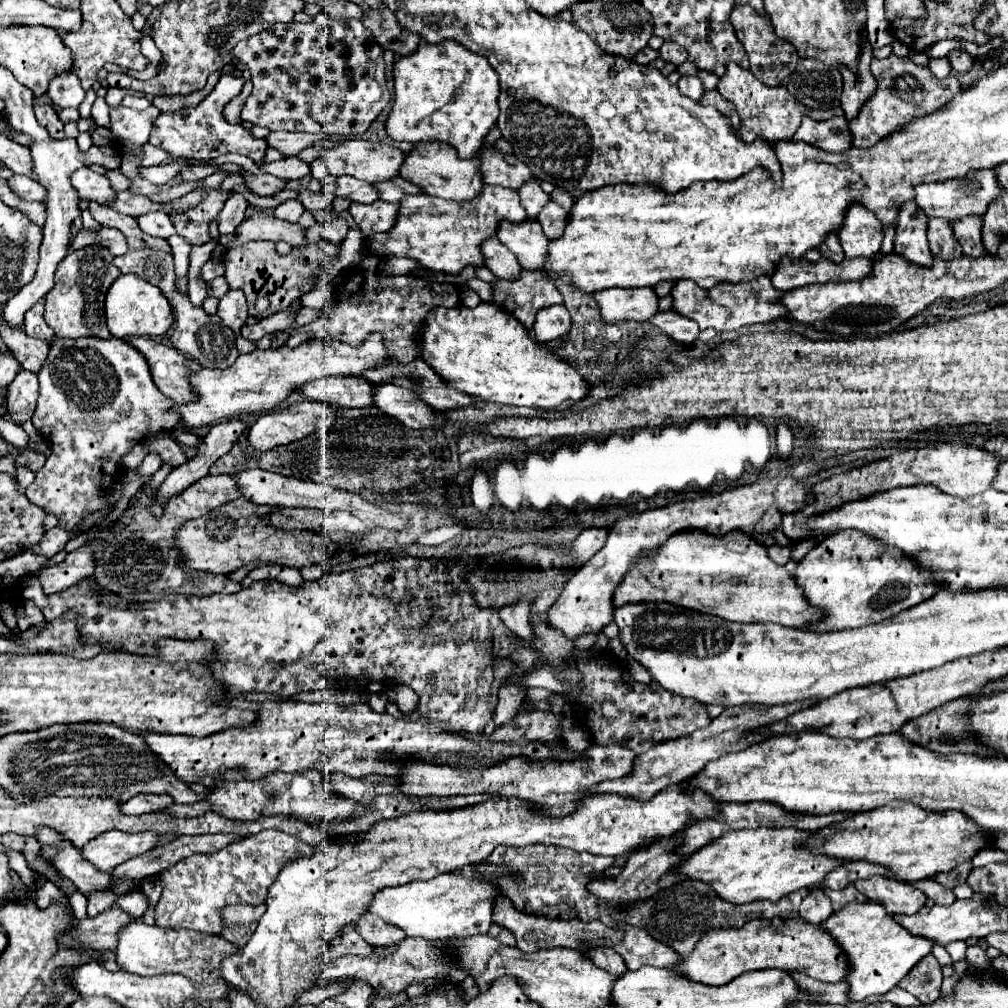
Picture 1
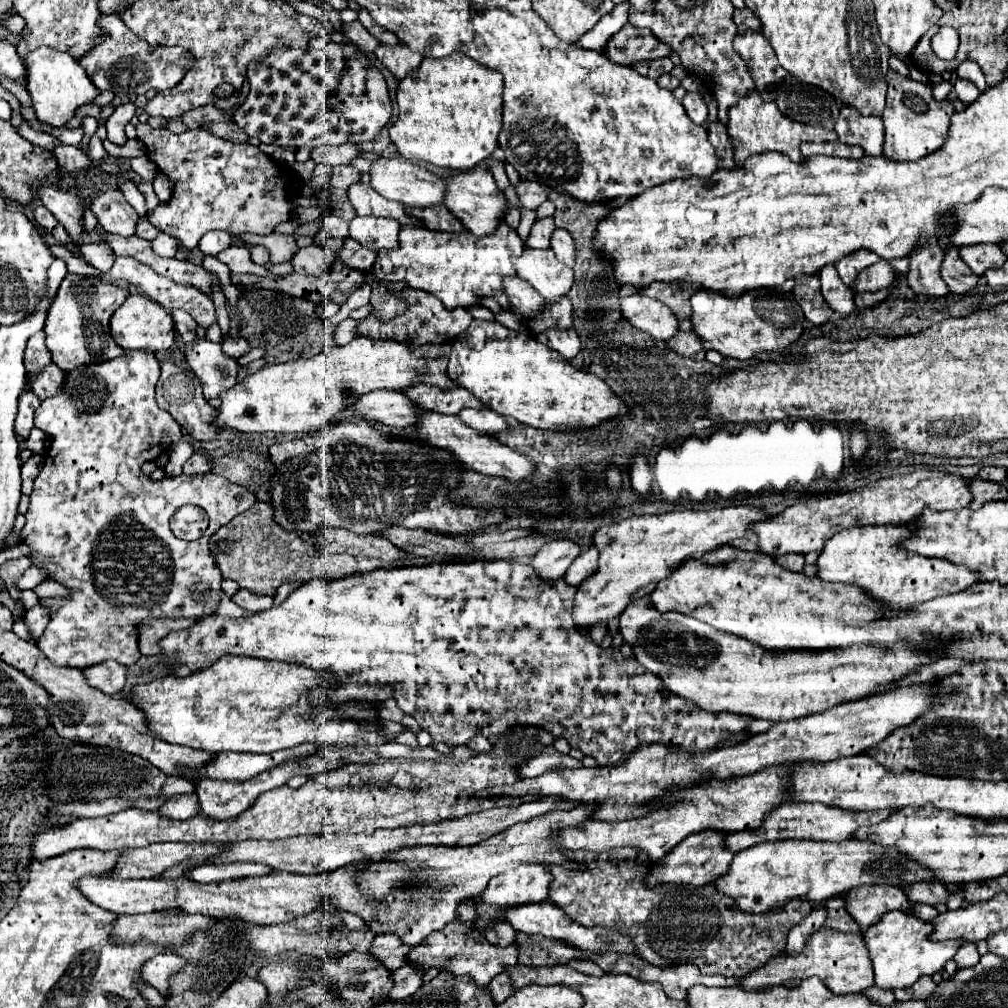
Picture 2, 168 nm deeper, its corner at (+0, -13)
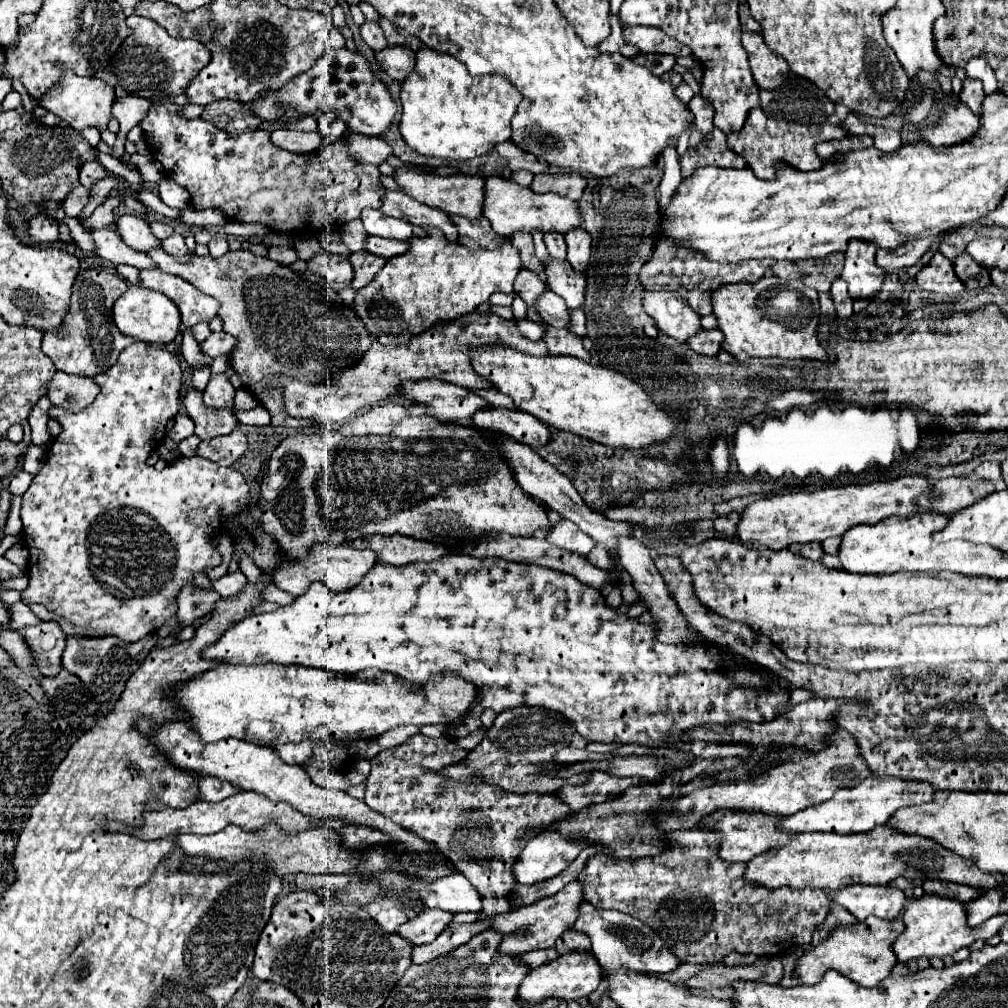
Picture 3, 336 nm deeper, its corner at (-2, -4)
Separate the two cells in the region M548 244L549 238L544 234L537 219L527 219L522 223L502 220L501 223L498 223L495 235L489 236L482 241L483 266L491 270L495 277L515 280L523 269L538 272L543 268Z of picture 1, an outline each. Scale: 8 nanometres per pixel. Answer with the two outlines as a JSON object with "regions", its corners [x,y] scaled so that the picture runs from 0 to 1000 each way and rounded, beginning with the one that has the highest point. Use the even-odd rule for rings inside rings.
{"regions":[[[[523,217],[518,221],[498,218],[491,234],[512,253],[519,267],[534,270],[539,266],[545,236],[533,217]]],[[[489,233],[481,236],[477,242],[480,262],[491,275],[501,278],[511,278],[519,268],[512,253],[500,245],[500,242]]]]}

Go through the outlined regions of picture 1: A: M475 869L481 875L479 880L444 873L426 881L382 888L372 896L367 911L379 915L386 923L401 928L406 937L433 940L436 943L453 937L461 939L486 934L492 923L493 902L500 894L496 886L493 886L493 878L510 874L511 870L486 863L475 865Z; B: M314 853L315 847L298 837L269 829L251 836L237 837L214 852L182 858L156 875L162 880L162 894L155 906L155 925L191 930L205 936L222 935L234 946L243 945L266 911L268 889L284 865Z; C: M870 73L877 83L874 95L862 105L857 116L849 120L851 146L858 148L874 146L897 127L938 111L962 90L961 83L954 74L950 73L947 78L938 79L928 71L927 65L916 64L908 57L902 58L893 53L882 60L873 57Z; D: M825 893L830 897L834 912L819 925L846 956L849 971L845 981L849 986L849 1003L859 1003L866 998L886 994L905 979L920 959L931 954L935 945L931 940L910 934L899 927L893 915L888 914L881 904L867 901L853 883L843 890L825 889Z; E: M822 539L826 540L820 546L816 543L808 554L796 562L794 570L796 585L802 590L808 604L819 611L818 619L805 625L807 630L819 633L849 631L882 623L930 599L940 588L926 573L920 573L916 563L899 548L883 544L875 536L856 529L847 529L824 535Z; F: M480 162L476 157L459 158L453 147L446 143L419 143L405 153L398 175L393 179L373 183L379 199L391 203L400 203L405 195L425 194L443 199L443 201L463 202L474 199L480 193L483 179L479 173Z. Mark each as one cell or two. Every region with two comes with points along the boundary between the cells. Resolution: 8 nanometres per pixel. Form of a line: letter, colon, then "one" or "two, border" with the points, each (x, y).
A: one
B: two, border (264, 904), (235, 904), (227, 906), (221, 912), (223, 922), (222, 934)
C: one
D: two, border (866, 901), (847, 902), (834, 911)
E: one
F: two, border (398, 175), (403, 179), (408, 179), (422, 193)

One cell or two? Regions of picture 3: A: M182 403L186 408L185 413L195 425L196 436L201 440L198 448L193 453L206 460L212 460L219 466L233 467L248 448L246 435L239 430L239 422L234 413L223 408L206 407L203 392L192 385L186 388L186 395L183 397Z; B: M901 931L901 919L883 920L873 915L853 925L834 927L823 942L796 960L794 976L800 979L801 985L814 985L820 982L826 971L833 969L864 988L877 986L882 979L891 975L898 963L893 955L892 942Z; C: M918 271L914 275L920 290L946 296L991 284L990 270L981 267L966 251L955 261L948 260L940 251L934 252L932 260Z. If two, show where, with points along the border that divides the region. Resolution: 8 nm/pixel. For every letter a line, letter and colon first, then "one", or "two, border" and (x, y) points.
A: two, border (237, 428), (225, 435), (201, 441)
B: one
C: two, border (953, 261), (953, 272), (965, 287)

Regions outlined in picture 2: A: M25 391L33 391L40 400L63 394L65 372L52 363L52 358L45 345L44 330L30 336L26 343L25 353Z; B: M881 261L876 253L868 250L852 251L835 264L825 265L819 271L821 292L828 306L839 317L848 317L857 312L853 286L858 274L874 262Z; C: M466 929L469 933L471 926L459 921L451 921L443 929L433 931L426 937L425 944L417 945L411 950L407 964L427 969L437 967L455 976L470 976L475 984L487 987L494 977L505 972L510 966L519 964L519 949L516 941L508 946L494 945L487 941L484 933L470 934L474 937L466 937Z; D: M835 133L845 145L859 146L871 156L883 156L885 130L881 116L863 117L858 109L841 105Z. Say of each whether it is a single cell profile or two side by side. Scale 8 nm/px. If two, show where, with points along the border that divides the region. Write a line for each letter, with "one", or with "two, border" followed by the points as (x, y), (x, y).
A: two, border (51, 362), (30, 380), (31, 390)
B: two, border (835, 264), (837, 275), (852, 290)
C: one
D: one

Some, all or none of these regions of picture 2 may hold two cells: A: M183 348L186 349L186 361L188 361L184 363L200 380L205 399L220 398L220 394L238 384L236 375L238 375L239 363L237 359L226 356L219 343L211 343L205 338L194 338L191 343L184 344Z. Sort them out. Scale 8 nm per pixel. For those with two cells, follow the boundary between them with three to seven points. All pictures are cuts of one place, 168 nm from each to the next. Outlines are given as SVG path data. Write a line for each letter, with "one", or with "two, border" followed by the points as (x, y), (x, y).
A: one

